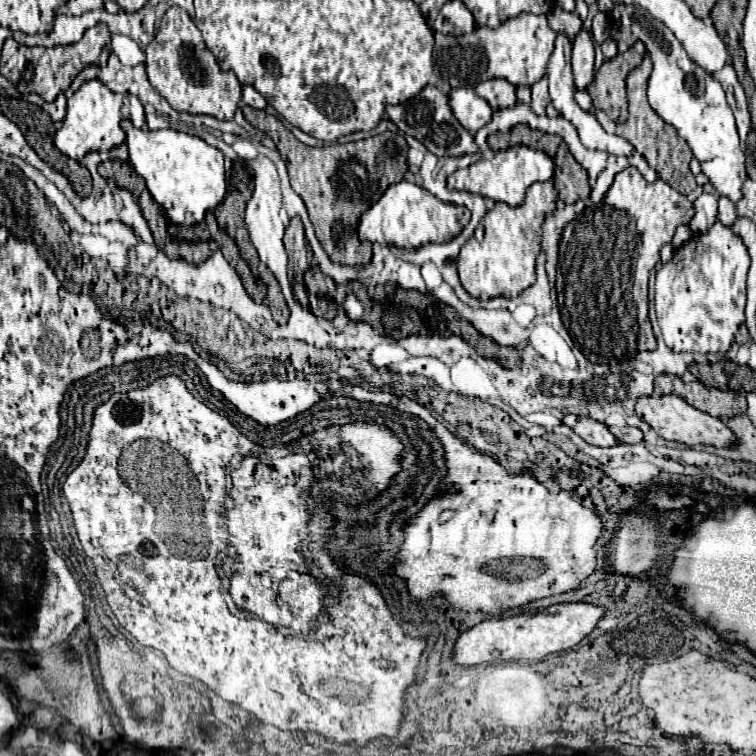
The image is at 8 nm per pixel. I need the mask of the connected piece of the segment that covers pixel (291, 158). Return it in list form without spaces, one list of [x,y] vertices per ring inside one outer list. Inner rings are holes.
[[[242,106],[242,112],[244,118],[254,128],[260,128],[274,140],[282,160],[286,162],[290,184],[294,192],[304,200],[316,236],[326,254],[330,256],[330,260],[336,264],[350,264],[350,266],[368,263],[372,258],[372,243],[358,240],[356,224],[364,208],[370,208],[390,184],[402,180],[406,172],[406,152],[408,152],[404,136],[400,132],[382,132],[358,142],[310,148],[306,144],[300,144],[300,140],[296,140],[292,132],[284,132],[276,116],[270,116],[264,110],[256,110],[250,106]],[[358,248],[361,248],[363,256],[363,261],[360,262],[356,260]]]

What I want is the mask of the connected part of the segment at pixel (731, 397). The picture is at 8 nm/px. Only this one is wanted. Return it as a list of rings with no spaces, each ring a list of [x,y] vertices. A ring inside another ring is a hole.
[[[667,375],[672,378],[672,394],[684,398],[690,406],[708,412],[710,416],[734,416],[744,408],[744,402],[740,400],[740,392],[734,390],[718,390],[718,388],[708,388],[702,382],[684,382],[677,376]]]

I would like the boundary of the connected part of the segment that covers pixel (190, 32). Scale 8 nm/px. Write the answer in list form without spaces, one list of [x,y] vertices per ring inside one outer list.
[[[180,6],[168,8],[158,34],[146,46],[146,74],[150,84],[178,112],[208,114],[218,120],[230,120],[238,108],[242,86],[236,74],[220,70],[214,54],[206,48],[200,30]]]

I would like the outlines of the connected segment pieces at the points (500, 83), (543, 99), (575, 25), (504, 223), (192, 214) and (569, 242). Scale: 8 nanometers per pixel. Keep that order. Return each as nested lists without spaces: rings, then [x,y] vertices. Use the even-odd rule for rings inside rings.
[[[492,78],[476,86],[476,94],[492,108],[510,108],[516,104],[516,86],[502,78]]]
[[[544,76],[540,82],[532,86],[532,108],[536,114],[544,114],[544,108],[550,104],[548,96],[548,78]]]
[[[554,8],[548,14],[548,22],[556,32],[566,32],[572,40],[582,30],[582,20],[576,12],[564,12],[562,8]]]
[[[552,180],[534,182],[526,190],[526,198],[520,206],[496,202],[494,208],[486,212],[458,254],[460,282],[470,296],[482,300],[494,296],[516,296],[536,280],[534,266],[536,256],[540,254],[540,220],[556,208],[556,196]]]
[[[122,120],[120,126],[126,132],[126,144],[130,152],[130,164],[138,176],[146,180],[146,188],[152,198],[166,210],[174,224],[192,226],[202,222],[204,214],[216,208],[226,194],[224,156],[218,148],[206,144],[198,136],[166,130],[136,128],[130,120]]]
[[[628,166],[622,172],[618,172],[614,176],[614,182],[610,186],[610,190],[604,194],[604,198],[594,204],[594,206],[586,206],[582,214],[578,214],[572,222],[568,222],[560,234],[560,242],[558,242],[558,270],[564,276],[564,306],[570,312],[570,334],[572,340],[576,340],[576,348],[580,348],[580,352],[594,364],[608,364],[612,358],[614,360],[630,360],[634,358],[638,352],[644,350],[656,350],[656,338],[652,334],[652,326],[650,326],[650,318],[648,318],[648,278],[650,278],[650,270],[656,266],[656,262],[660,262],[660,248],[672,240],[674,230],[680,224],[688,224],[690,218],[694,216],[694,208],[692,202],[686,200],[684,194],[676,192],[674,188],[670,188],[664,180],[656,180],[654,184],[648,184],[642,174],[638,172],[638,168]]]

